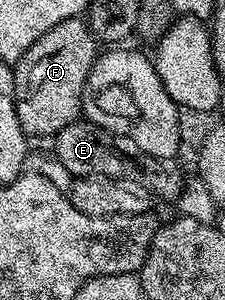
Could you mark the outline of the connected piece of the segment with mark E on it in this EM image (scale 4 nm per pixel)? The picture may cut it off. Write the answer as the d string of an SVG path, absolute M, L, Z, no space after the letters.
M76 122L65 126L59 135L54 137L53 154L69 170L72 178L80 176L104 176L110 180L121 180L125 184L136 184L151 192L152 197L163 200L178 201L185 183L185 175L175 165L174 159L162 160L156 156L144 156L133 153L133 145L123 136L115 136L90 122Z

